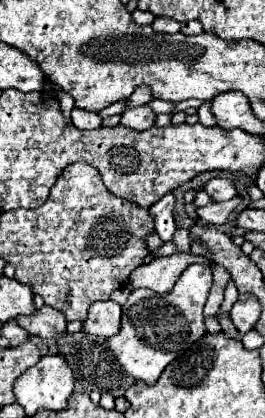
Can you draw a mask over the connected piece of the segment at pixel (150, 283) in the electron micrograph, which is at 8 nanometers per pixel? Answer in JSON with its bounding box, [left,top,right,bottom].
[128,229,213,293]

